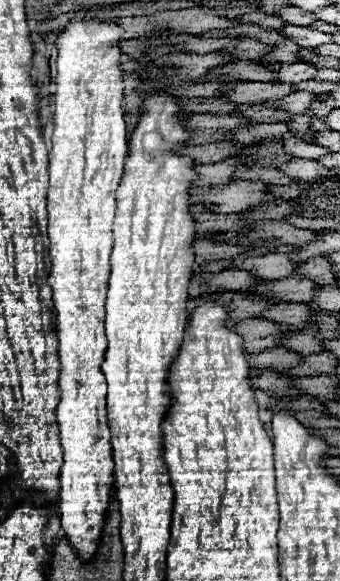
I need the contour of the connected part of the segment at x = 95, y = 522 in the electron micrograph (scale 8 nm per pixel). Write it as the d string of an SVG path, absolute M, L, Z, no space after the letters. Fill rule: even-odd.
M96 17L70 19L64 31L56 39L56 93L54 93L54 133L52 151L49 153L48 187L48 253L52 269L48 285L54 295L56 309L56 335L58 335L58 357L60 357L60 403L56 407L56 419L60 427L60 445L64 449L64 463L60 469L60 493L58 513L62 529L80 557L90 559L98 547L98 539L104 525L104 513L110 501L110 489L114 483L112 471L112 445L110 429L106 421L106 379L102 373L104 353L108 349L104 333L104 301L110 277L110 251L112 251L112 219L116 211L114 191L120 183L124 159L128 153L126 145L126 121L124 121L124 71L120 69L120 41L124 29L112 21L100 21Z

